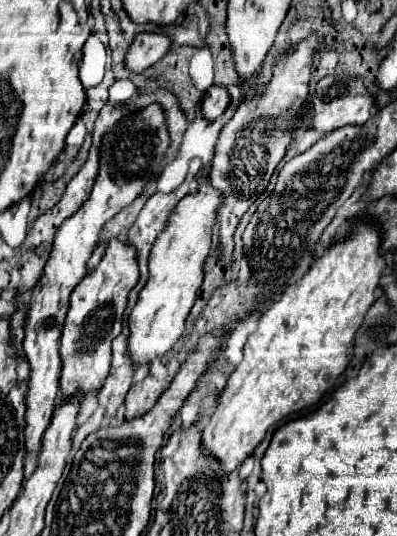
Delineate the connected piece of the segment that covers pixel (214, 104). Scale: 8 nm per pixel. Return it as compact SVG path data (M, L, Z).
M212 86L202 98L202 114L206 120L216 120L230 104L230 94L224 86Z

